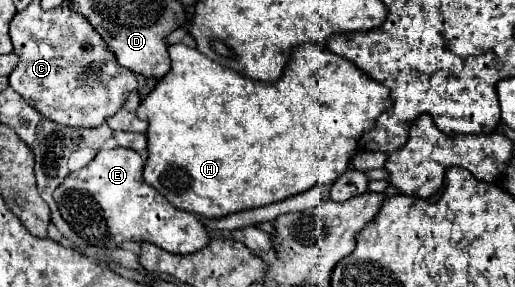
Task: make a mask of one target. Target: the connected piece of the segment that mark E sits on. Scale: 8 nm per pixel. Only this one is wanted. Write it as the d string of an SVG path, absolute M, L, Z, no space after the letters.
M128 148L100 150L88 166L84 166L78 172L70 172L66 176L66 180L54 190L54 200L58 204L62 218L70 224L72 230L76 230L76 234L80 238L84 238L88 244L100 246L100 248L114 250L114 248L120 248L122 242L126 242L126 240L150 242L172 254L194 254L194 252L200 252L202 248L206 248L210 244L210 236L208 236L204 224L200 222L200 218L174 208L156 188L152 188L150 184L144 182L142 170L144 170L144 160L138 152L132 152Z

